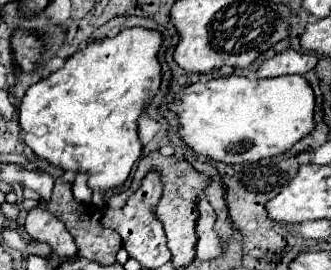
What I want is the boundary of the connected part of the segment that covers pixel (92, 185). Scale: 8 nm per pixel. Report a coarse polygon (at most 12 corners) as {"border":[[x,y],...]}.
{"border":[[161,35],[89,43],[29,87],[23,145],[87,173],[91,201],[141,157]]}

